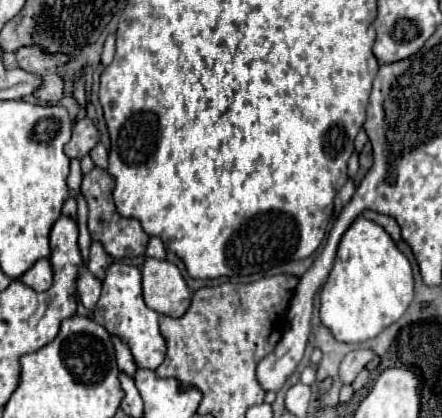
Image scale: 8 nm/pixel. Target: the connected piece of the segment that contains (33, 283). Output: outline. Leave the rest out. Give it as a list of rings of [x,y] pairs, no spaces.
[[[40,259],[36,261],[22,277],[20,281],[28,287],[32,287],[34,291],[46,291],[52,285],[52,265],[48,259]]]

